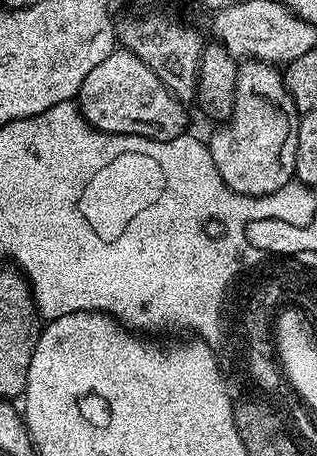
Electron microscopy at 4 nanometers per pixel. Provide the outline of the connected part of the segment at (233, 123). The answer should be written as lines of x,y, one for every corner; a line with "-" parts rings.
249,60
238,69
233,115
216,128
217,135
208,139
207,145
227,190
248,198
262,198
294,181
299,120
282,71
276,65

